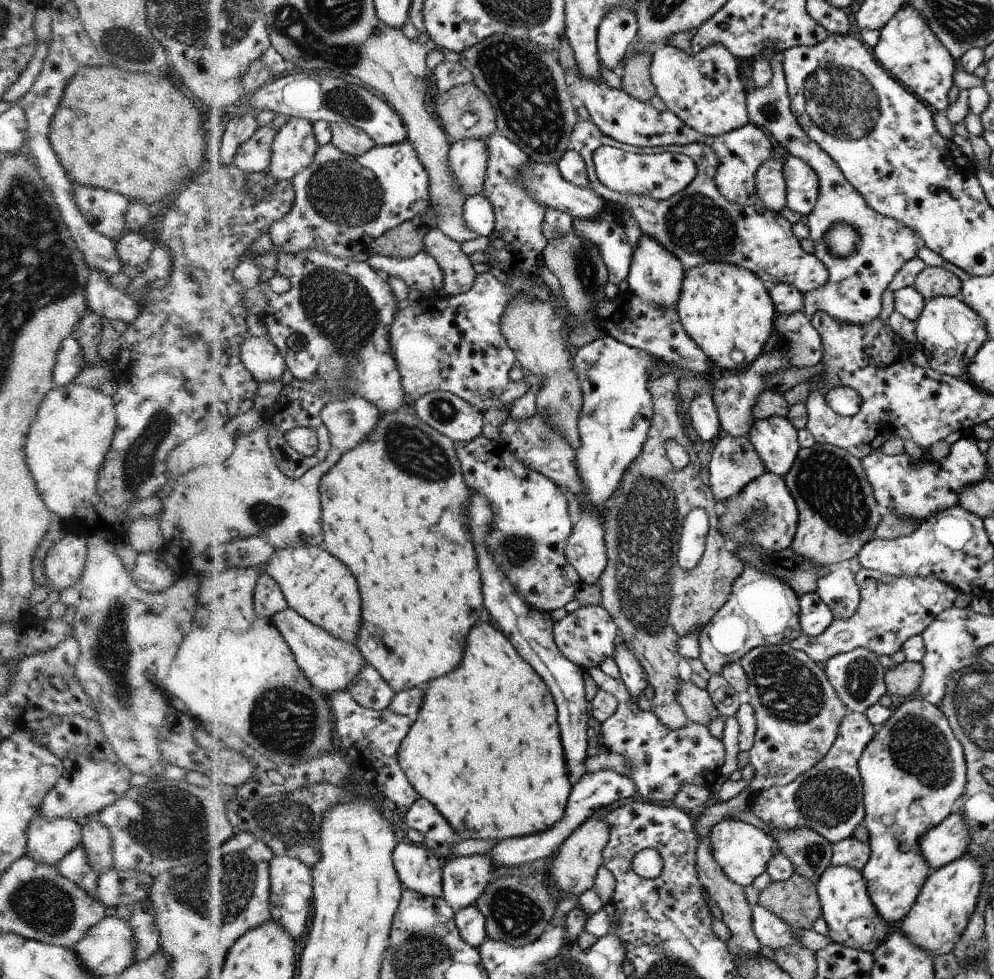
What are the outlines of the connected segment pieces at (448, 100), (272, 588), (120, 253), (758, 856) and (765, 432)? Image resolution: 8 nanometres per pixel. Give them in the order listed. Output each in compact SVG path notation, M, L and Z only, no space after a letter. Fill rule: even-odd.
M474 83L458 86L448 93L440 93L436 106L446 131L456 141L465 139L486 140L497 132L494 106L492 106L488 96Z
M264 570L255 590L255 605L260 617L274 619L289 607L280 583Z
M124 232L115 242L116 257L123 265L141 266L150 258L156 245L140 232Z
M724 819L717 823L710 832L709 842L713 846L713 858L720 864L721 870L731 882L746 887L753 885L754 880L767 870L767 865L777 853L778 846L772 836L750 823L735 819Z
M786 417L756 420L748 438L766 470L782 478L792 469L800 453L796 428Z

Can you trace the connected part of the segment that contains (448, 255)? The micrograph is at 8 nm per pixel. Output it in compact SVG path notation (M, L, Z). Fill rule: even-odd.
M439 226L430 229L426 237L426 250L441 262L445 270L445 292L449 297L468 292L477 273L468 255L464 254L457 240L450 238Z

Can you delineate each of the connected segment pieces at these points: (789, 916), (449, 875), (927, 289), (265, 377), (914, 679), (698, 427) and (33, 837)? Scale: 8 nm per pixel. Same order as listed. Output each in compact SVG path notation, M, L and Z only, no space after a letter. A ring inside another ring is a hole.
M796 873L785 882L772 881L764 891L759 892L757 904L772 912L777 918L798 932L813 929L814 922L823 914L814 882L800 877Z
M488 854L453 857L445 866L445 897L457 912L475 905L493 880L496 867Z
M930 265L917 277L916 290L926 302L935 297L960 297L961 280L956 274Z
M250 336L242 346L242 358L258 382L282 381L286 370L289 369L282 351L270 336Z
M904 661L892 670L886 670L884 683L887 686L887 694L907 697L918 690L923 676L920 663Z
M712 392L698 394L688 407L692 427L702 442L714 442L721 434L721 420Z
M39 808L27 829L25 854L56 867L81 842L82 828L82 822L65 817L47 818Z

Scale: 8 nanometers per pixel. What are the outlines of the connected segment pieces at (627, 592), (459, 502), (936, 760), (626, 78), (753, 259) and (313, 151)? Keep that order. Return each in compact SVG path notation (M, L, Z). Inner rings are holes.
M675 373L657 375L654 384L650 386L653 394L655 413L653 414L652 428L648 430L648 438L642 446L638 458L634 458L621 481L618 493L608 502L602 510L604 540L607 550L607 565L598 576L597 585L600 587L602 598L600 606L605 607L620 631L619 639L622 640L638 658L640 665L647 675L647 682L654 689L651 712L671 730L685 728L688 718L678 702L680 696L680 674L678 663L682 656L678 653L678 641L686 634L692 634L708 625L713 617L720 612L722 606L729 601L734 582L741 577L744 569L743 562L734 554L731 547L720 531L718 500L700 478L700 458L694 450L689 437L685 436L681 427L679 416L679 384ZM674 440L682 444L690 462L678 470L666 454L664 444ZM695 508L706 509L709 516L709 530L705 542L705 551L700 562L692 570L682 570L676 557L680 552L680 536L684 528L686 516Z
M412 405L405 406L398 412L390 414L381 414L377 430L362 442L358 448L346 453L342 460L334 466L332 470L321 482L322 506L324 506L324 530L325 545L332 554L337 555L346 562L354 574L360 580L362 586L362 596L364 596L364 626L362 626L362 638L358 638L357 646L362 650L367 662L373 665L384 679L396 690L396 693L402 693L411 689L425 687L438 678L447 676L454 672L462 660L464 648L466 648L466 636L470 628L478 622L482 616L485 600L482 600L482 584L480 582L480 572L476 564L476 554L474 546L470 542L470 532L466 526L469 518L470 497L468 484L465 482L464 472L461 470L461 460L458 458L457 442L442 434L442 431L436 430L428 422L424 422L413 410Z
M912 698L902 702L886 723L877 728L873 741L861 755L860 774L864 783L864 824L869 831L868 844L871 847L869 863L861 874L865 876L868 894L877 914L886 918L887 924L898 925L913 909L932 872L928 860L921 854L922 836L941 825L954 812L958 799L966 790L968 766L964 748L950 728L950 718L942 713L942 706Z
M643 53L636 57L626 54L624 64L621 76L623 91L641 102L649 102L657 94L652 76L652 53Z
M582 120L572 135L571 148L585 160L591 189L613 207L632 212L632 218L640 226L641 234L662 242L662 246L666 246L681 260L686 271L701 265L702 262L726 262L752 271L760 276L766 285L785 283L804 294L825 286L829 280L829 270L825 264L816 255L807 254L802 250L800 240L794 235L793 226L779 212L767 210L760 202L744 207L722 196L716 182L718 156L712 147L703 143L665 145L659 148L634 147L605 136L591 120ZM603 145L640 155L664 151L679 152L694 160L697 174L687 188L666 200L656 200L638 194L620 194L598 180L593 153Z
M292 116L275 139L271 171L280 181L290 182L312 166L321 148L314 122Z

